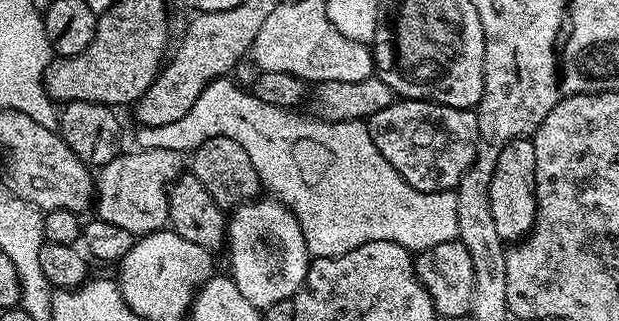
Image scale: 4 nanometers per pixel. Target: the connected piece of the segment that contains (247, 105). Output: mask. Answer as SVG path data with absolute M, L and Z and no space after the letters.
M226 76L217 78L211 84L207 84L207 88L203 88L199 100L195 100L191 112L187 112L187 116L183 120L172 122L171 124L163 124L162 126L141 126L139 130L141 132L140 145L147 150L151 148L167 148L168 150L178 152L192 152L199 148L199 144L203 144L203 140L211 140L215 136L227 136L231 140L235 140L235 144L243 144L243 148L247 148L247 156L251 156L251 164L255 164L255 172L259 172L259 180L262 187L277 201L282 202L295 216L295 220L299 220L299 224L303 228L303 236L307 240L307 248L313 258L343 256L347 252L359 248L359 244L367 244L375 240L391 240L395 244L403 244L403 248L407 248L411 252L420 252L431 248L435 244L452 242L458 237L459 204L457 203L456 193L452 190L444 190L443 192L428 194L427 192L419 192L415 188L411 188L411 184L407 184L407 180L403 180L403 176L399 176L399 172L395 172L395 168L391 168L391 164L387 164L387 160L383 160L383 152L379 152L379 148L375 148L375 140L371 140L371 132L364 121L322 122L316 116L303 118L297 114L299 112L294 112L292 109L281 109L262 102L252 92L244 94L231 79L232 77Z

